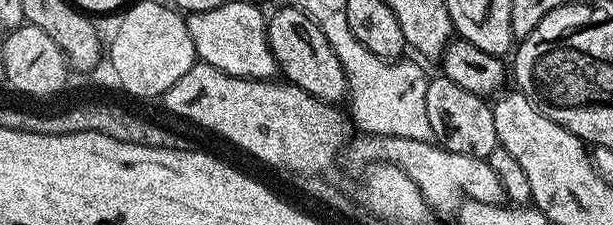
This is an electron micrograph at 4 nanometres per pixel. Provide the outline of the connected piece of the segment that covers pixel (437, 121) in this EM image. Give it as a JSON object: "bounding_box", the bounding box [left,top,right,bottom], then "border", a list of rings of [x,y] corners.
{"bounding_box":[425,76,500,160],"border":[[[436,76],[436,80],[435,77],[428,79],[425,90],[425,106],[429,109],[429,126],[433,126],[435,140],[457,154],[469,154],[482,160],[490,158],[493,150],[500,147],[497,126],[493,126],[491,104],[484,97],[461,90],[461,86],[448,76]]]}

